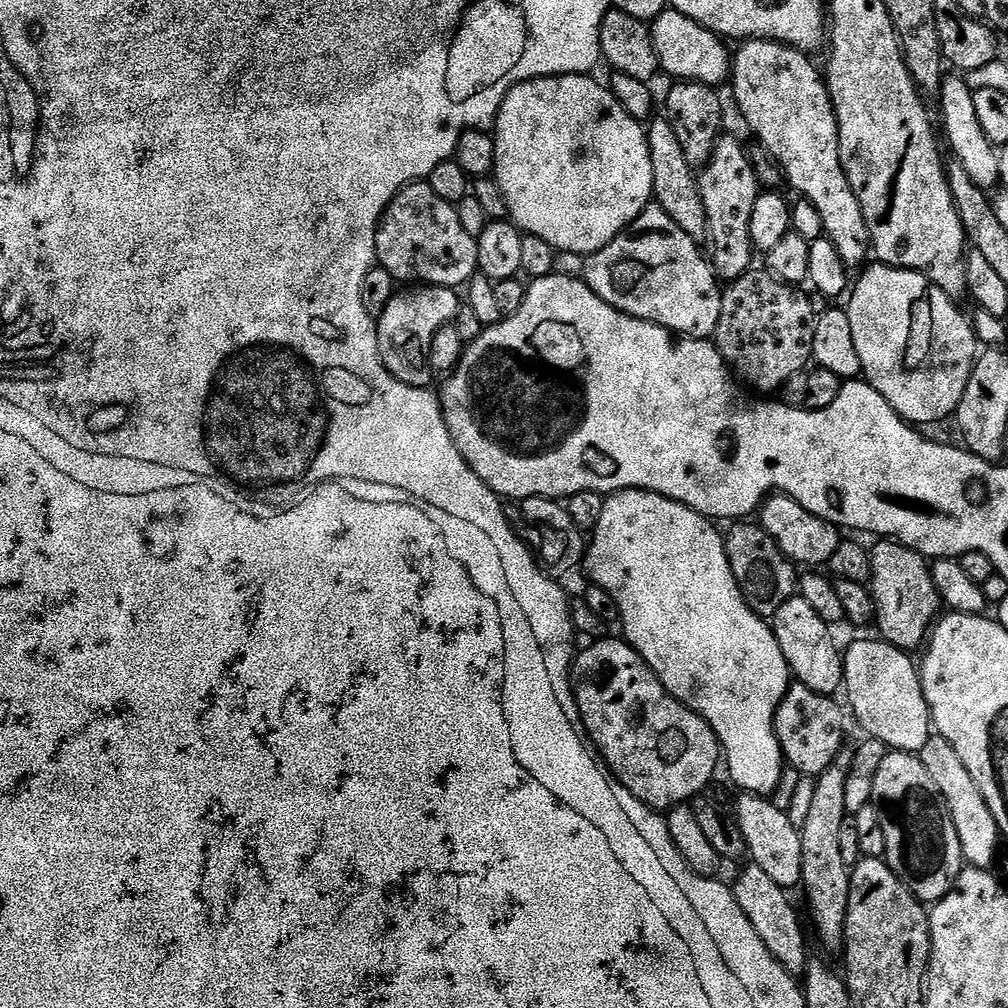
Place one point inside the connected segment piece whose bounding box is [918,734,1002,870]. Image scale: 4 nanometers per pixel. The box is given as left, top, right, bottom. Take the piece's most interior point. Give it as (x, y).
(977, 830)

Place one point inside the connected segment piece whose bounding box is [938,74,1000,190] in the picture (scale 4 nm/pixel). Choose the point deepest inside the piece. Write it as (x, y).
(980, 158)

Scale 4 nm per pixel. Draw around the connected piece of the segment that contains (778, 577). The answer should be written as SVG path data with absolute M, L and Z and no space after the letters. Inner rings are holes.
M736 522L724 536L724 549L730 562L730 570L744 593L744 601L754 610L754 614L771 618L791 596L798 592L798 568L766 534L766 530L756 522Z

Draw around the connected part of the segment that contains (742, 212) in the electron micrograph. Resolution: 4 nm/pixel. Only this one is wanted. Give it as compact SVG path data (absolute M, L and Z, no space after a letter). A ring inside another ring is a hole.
M728 134L721 135L720 141L714 146L712 157L709 158L703 168L699 169L698 183L702 206L706 210L706 222L708 223L706 240L707 243L712 243L712 256L710 252L712 271L724 282L742 278L753 267L754 249L750 242L750 214L754 211L754 202L760 197L762 191L753 157L748 157L747 150L734 137L728 136Z

